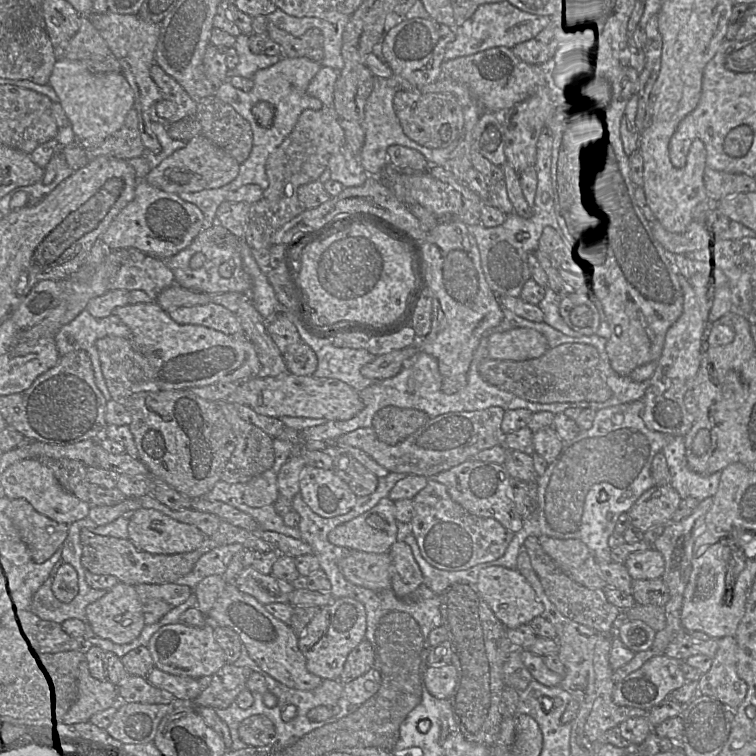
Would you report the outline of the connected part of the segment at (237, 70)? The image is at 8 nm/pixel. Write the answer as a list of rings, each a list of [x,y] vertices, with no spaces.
[[[245,34],[236,37],[234,48],[237,51],[239,62],[234,69],[228,69],[228,80],[232,76],[252,79],[258,70],[275,65],[282,59],[281,55],[268,56],[265,53],[253,53],[249,46],[249,37]]]

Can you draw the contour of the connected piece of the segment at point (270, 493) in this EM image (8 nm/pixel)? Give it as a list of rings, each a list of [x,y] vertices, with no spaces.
[[[267,470],[246,483],[242,500],[249,507],[273,505],[279,496],[277,474]]]

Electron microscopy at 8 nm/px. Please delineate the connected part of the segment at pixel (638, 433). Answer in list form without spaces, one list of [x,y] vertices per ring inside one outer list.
[[[642,399],[630,403],[600,409],[596,411],[590,429],[580,431],[573,439],[563,441],[559,455],[547,464],[542,475],[536,474],[532,486],[532,512],[523,520],[522,528],[514,533],[504,555],[494,561],[480,565],[501,566],[516,569],[517,556],[525,540],[530,537],[549,536],[559,539],[578,539],[592,551],[596,560],[611,562],[611,548],[608,539],[615,531],[615,524],[622,513],[627,513],[637,499],[654,486],[651,475],[653,457],[662,451],[671,475],[670,485],[680,497],[693,497],[699,502],[713,497],[717,492],[721,472],[701,475],[692,471],[686,459],[684,436],[672,436],[662,432],[650,431],[646,428],[641,415],[644,408]]]

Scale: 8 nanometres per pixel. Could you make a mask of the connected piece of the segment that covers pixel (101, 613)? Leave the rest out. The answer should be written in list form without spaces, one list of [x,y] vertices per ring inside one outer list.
[[[121,582],[90,603],[86,617],[96,635],[116,644],[134,641],[145,626],[135,587]]]

